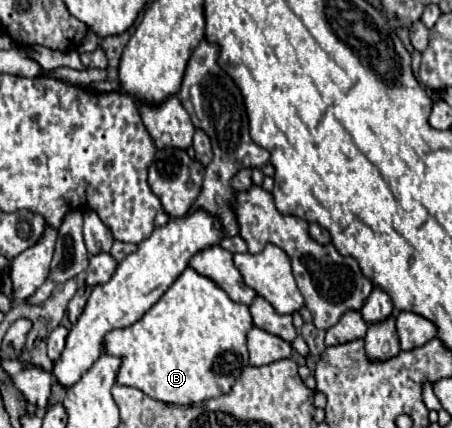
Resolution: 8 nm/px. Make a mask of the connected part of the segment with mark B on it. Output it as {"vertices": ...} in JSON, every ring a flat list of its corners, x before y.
{"vertices":[[186,268,166,290,166,294,136,324,106,334,104,352,122,358,116,378,118,384,138,388,150,398,166,404,190,406,218,398,232,390,242,368,248,364,246,334,252,326,252,316,246,304,234,302,210,278,200,276,192,268]]}

